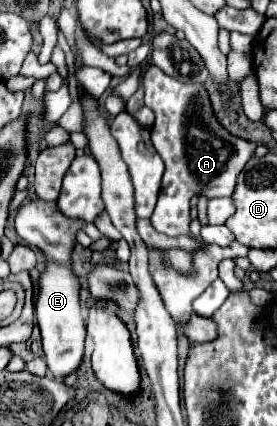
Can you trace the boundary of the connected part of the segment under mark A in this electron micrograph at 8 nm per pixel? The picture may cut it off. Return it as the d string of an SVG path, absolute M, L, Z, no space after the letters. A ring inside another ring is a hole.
M150 66L144 76L144 104L156 114L152 126L152 144L166 164L162 194L168 192L168 188L178 198L184 194L184 208L182 202L178 202L178 208L154 208L150 222L158 232L168 236L188 234L190 198L194 194L204 194L206 198L230 196L236 186L236 178L244 164L252 158L256 144L228 134L216 122L210 108L210 98L202 84L182 84L156 66Z

